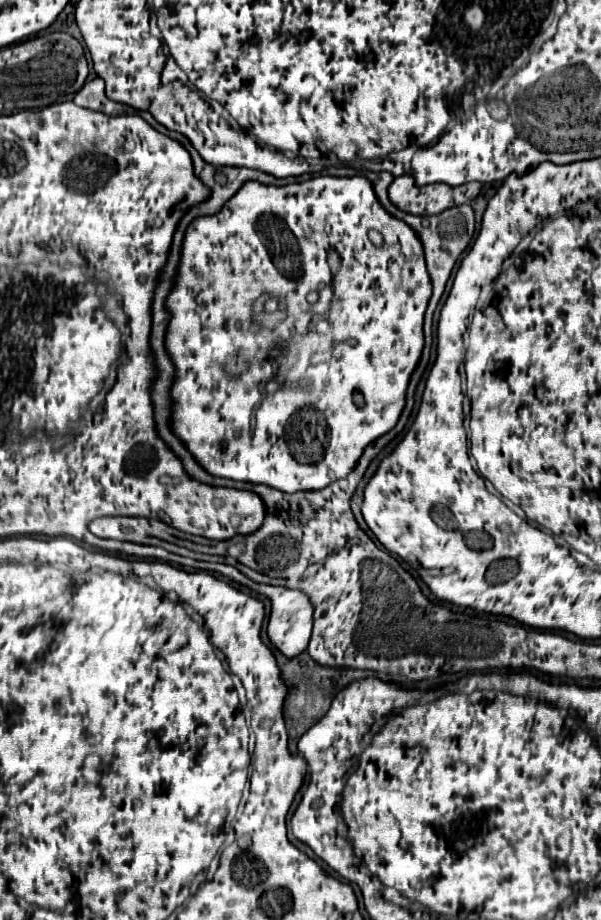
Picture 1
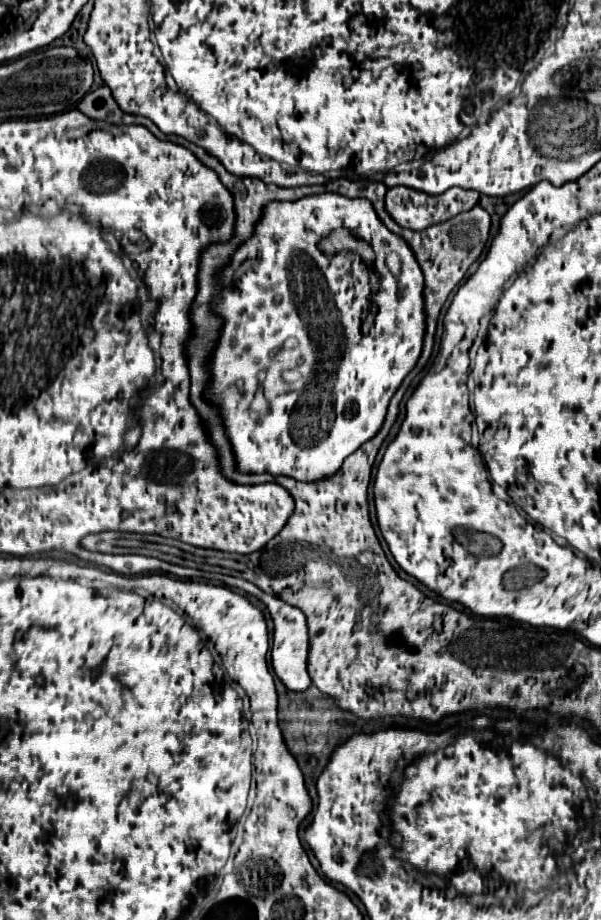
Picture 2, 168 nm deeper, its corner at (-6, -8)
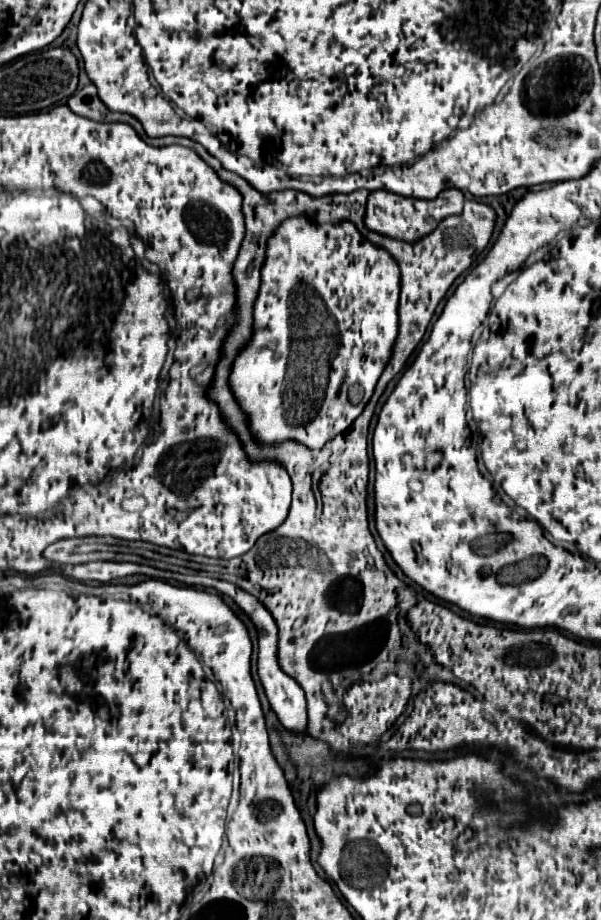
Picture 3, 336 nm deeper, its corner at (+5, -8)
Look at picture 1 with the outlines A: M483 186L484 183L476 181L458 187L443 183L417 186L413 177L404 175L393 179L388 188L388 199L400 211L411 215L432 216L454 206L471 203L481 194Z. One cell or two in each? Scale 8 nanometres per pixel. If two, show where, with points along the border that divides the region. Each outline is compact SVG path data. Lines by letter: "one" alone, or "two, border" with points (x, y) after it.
A: one

